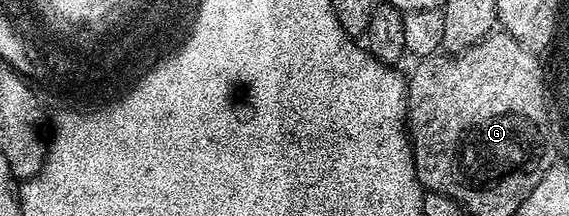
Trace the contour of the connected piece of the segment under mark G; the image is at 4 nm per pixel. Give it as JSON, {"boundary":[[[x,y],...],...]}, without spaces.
{"boundary":[[[497,30],[486,36],[484,40],[480,40],[480,42],[478,42],[474,48],[468,48],[468,50],[465,52],[456,53],[454,56],[449,54],[426,56],[416,61],[417,69],[415,69],[411,74],[408,73],[407,76],[407,135],[410,144],[413,146],[413,165],[417,171],[417,180],[419,183],[421,183],[422,189],[430,192],[438,192],[439,194],[447,194],[447,190],[449,190],[449,188],[455,184],[455,178],[457,178],[457,168],[461,168],[461,158],[473,158],[473,152],[481,152],[481,158],[485,156],[485,158],[491,158],[491,160],[503,160],[503,168],[505,168],[505,166],[509,166],[509,162],[507,162],[507,156],[515,156],[515,158],[519,156],[519,152],[517,152],[517,150],[513,150],[513,148],[527,148],[531,142],[537,142],[537,140],[539,140],[539,142],[549,142],[549,124],[545,124],[545,108],[541,108],[541,72],[537,72],[537,64],[533,64],[535,59],[536,58],[529,53],[528,48],[525,48],[519,42],[515,42],[515,38],[511,38],[503,30]]]}

